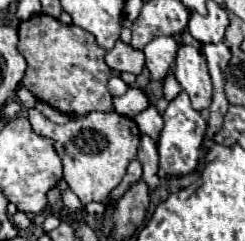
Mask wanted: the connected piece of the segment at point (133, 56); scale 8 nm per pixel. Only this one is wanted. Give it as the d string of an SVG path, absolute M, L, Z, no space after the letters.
M117 41L113 49L107 51L105 63L115 71L115 73L133 73L139 75L141 69L145 67L145 53L141 49L131 47L129 43Z

